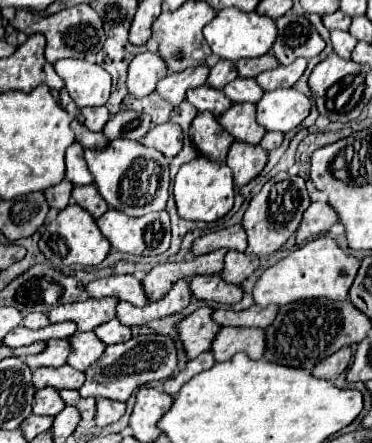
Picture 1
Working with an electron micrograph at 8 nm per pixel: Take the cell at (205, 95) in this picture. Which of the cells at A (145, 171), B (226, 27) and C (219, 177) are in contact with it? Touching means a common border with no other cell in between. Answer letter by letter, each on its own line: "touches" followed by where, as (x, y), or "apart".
A: apart
B: apart
C: apart

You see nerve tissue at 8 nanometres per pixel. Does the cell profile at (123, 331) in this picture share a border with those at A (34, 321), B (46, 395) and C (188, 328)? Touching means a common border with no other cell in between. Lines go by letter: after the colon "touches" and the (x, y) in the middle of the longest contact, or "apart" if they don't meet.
A: apart
B: apart
C: apart

